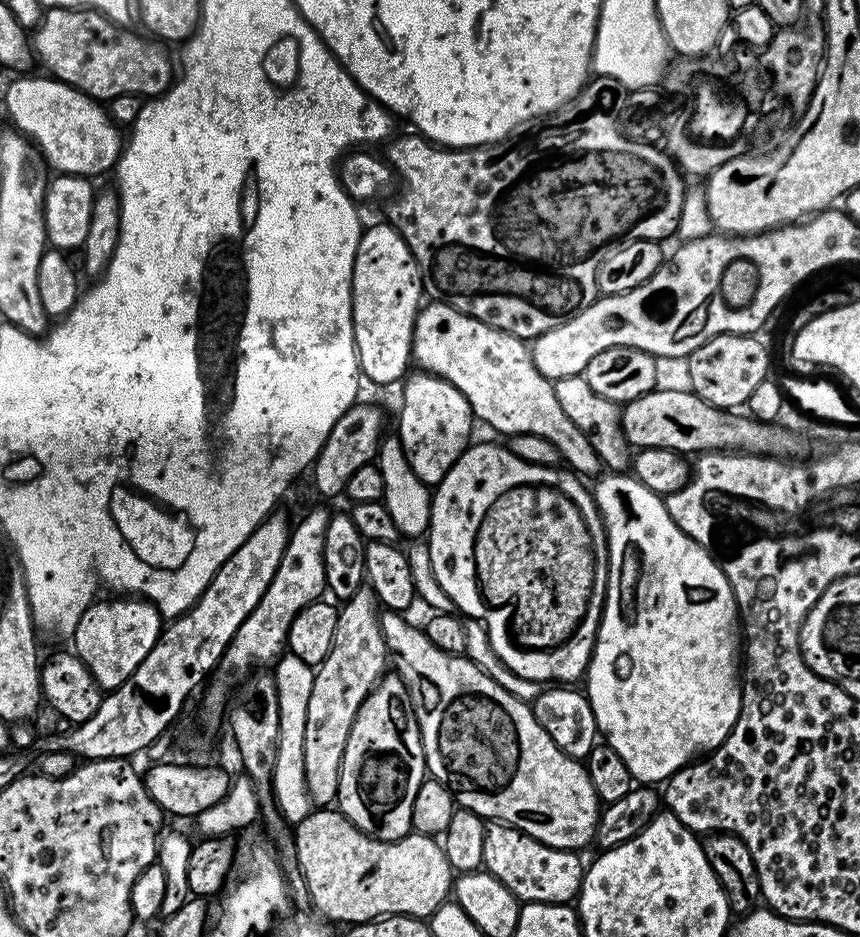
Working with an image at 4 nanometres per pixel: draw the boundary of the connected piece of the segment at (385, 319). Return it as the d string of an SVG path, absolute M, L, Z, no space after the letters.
M381 222L361 231L352 271L352 329L356 339L356 357L360 359L360 371L365 381L392 384L395 380L405 379L404 371L408 368L408 360L410 364L413 359L412 335L416 316L422 307L422 297L416 293L416 276L419 272L418 262L414 254L410 254L410 246L406 246L397 228Z

